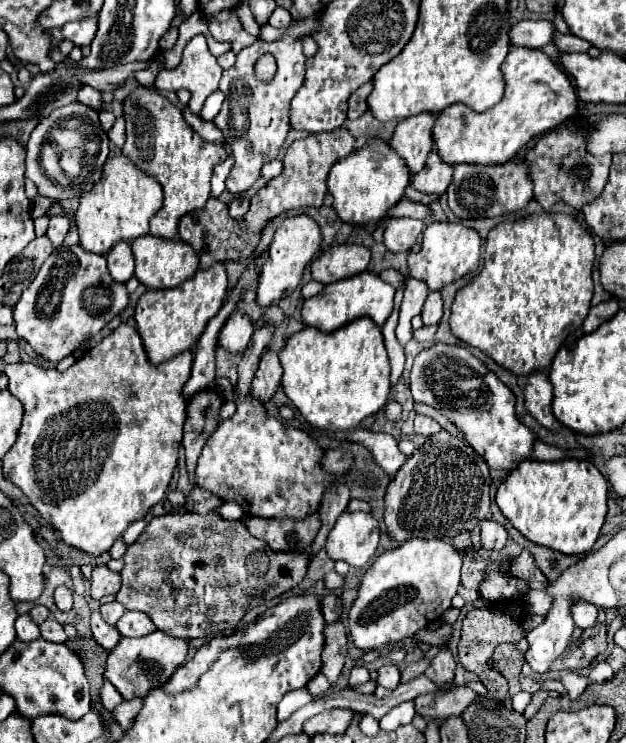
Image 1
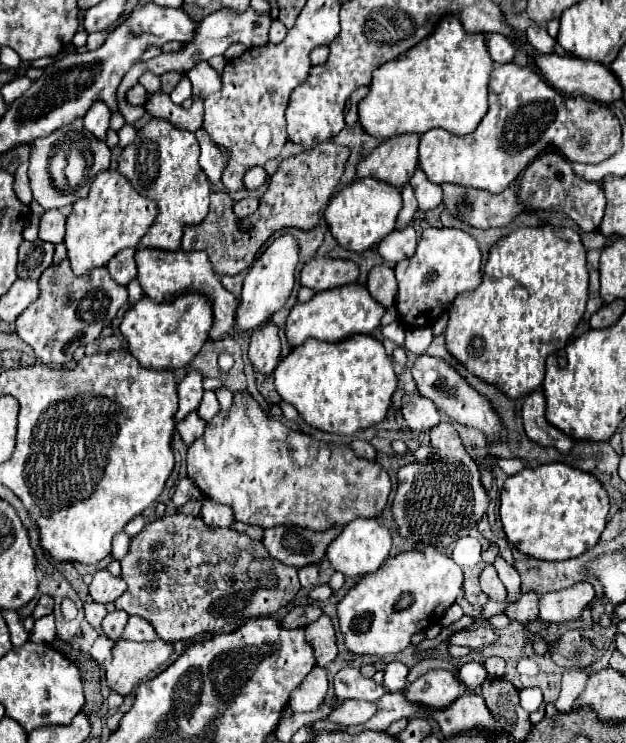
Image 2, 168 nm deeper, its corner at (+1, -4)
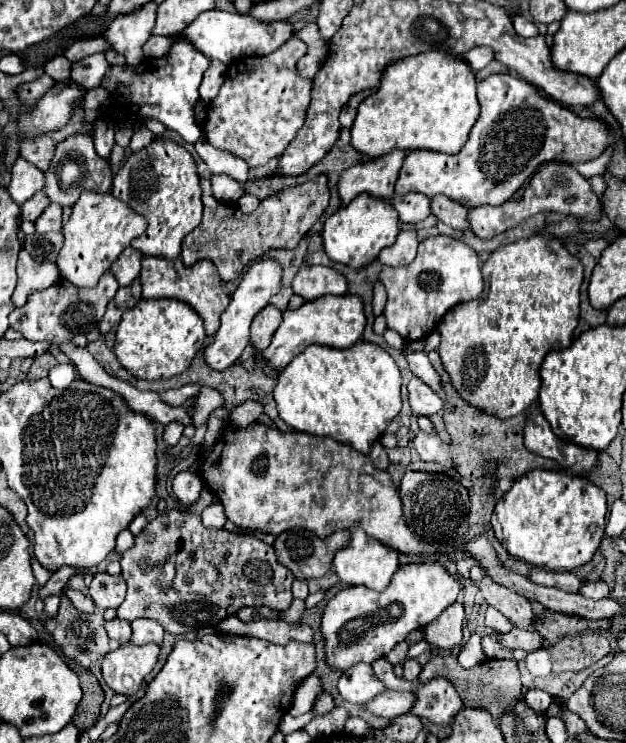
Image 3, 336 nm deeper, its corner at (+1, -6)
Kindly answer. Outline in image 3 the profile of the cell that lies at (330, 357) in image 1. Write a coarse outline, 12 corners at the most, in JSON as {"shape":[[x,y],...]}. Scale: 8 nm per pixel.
{"shape":[[377,344],[307,346],[273,390],[285,424],[367,454],[401,410]]}

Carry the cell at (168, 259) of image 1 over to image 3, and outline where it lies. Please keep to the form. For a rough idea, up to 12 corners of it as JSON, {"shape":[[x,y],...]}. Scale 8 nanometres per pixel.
{"shape":[[143,256],[143,298],[193,306],[207,336],[229,306],[211,260]]}

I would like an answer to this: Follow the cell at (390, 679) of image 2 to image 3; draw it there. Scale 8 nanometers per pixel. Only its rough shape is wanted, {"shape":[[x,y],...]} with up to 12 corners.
{"shape":[[417,660],[403,662],[403,678],[417,680],[421,664]]}

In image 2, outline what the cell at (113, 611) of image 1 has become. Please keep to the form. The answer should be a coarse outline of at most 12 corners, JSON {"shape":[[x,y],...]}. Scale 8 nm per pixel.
{"shape":[[115,610],[103,618],[101,628],[111,640],[121,638],[129,614]]}

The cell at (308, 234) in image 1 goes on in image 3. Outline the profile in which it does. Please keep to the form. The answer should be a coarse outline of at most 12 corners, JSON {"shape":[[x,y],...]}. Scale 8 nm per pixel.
{"shape":[[273,258],[245,272],[221,328],[205,348],[225,370],[249,344],[251,320],[281,292],[283,266]]}

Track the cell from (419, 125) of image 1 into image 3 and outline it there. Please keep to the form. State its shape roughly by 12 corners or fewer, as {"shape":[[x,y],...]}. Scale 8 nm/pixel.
{"shape":[[405,150],[367,158],[339,178],[341,206],[361,192],[393,198]]}

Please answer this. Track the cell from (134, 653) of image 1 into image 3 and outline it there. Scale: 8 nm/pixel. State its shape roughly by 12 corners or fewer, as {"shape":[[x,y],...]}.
{"shape":[[123,644],[103,658],[103,680],[131,696],[151,674],[157,644]]}

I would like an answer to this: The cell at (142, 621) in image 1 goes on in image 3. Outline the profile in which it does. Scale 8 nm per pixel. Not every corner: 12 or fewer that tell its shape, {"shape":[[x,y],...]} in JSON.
{"shape":[[155,620],[131,622],[131,642],[161,644],[163,628]]}

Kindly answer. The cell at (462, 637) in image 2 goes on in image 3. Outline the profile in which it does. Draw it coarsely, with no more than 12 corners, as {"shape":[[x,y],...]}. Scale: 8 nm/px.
{"shape":[[513,628],[497,634],[505,648],[525,652],[543,648],[539,634]]}

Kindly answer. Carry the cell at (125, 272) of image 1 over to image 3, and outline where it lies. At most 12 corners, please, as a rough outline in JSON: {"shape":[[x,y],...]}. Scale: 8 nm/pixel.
{"shape":[[125,248],[113,262],[111,274],[129,286],[141,270],[143,254]]}

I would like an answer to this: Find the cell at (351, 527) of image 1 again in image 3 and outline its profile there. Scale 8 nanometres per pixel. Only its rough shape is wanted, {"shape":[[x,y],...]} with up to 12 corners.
{"shape":[[361,526],[337,550],[333,570],[349,586],[377,592],[399,568],[397,552]]}

